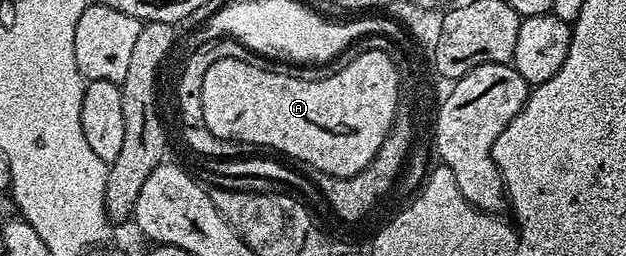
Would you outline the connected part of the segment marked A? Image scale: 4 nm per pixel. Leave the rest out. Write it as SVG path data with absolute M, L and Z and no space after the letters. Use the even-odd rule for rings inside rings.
M376 46L369 47L366 54L358 54L358 58L354 58L354 62L350 62L350 66L338 70L338 74L330 74L330 78L322 78L321 80L299 80L298 78L290 78L286 74L278 74L271 67L258 69L255 66L248 66L245 62L240 62L237 59L225 58L222 62L215 62L214 65L210 66L202 81L202 118L205 120L205 128L208 128L210 133L217 135L218 138L251 144L257 149L273 148L274 151L281 152L281 154L276 154L287 158L289 161L301 160L302 163L309 164L309 169L324 171L326 174L336 176L352 176L362 171L371 159L374 158L375 154L378 153L378 148L382 146L383 139L386 138L387 132L394 122L395 107L398 106L401 79L398 64L391 61L384 50L380 48L379 50L376 49Z

